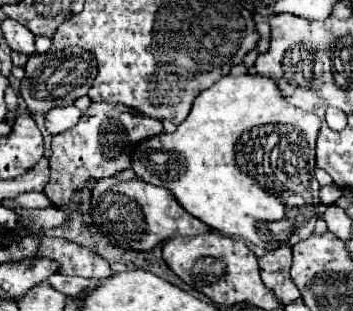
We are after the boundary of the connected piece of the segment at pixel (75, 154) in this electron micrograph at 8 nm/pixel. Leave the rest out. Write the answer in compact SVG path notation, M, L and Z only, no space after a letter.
M94 102L86 112L84 116L80 118L80 122L54 136L52 138L52 156L50 156L50 182L46 184L44 188L44 194L52 200L52 204L60 206L60 204L68 204L70 202L70 196L72 192L80 190L82 184L86 180L96 180L96 178L106 178L106 176L112 176L116 174L118 170L126 170L130 166L130 160L128 160L128 152L118 152L118 148L114 146L126 146L126 144L134 144L134 142L140 142L144 138L150 138L150 136L156 136L156 134L162 134L162 122L158 122L156 118L150 118L146 114L138 114L136 110L122 110L118 112L118 108L114 108L112 102Z

